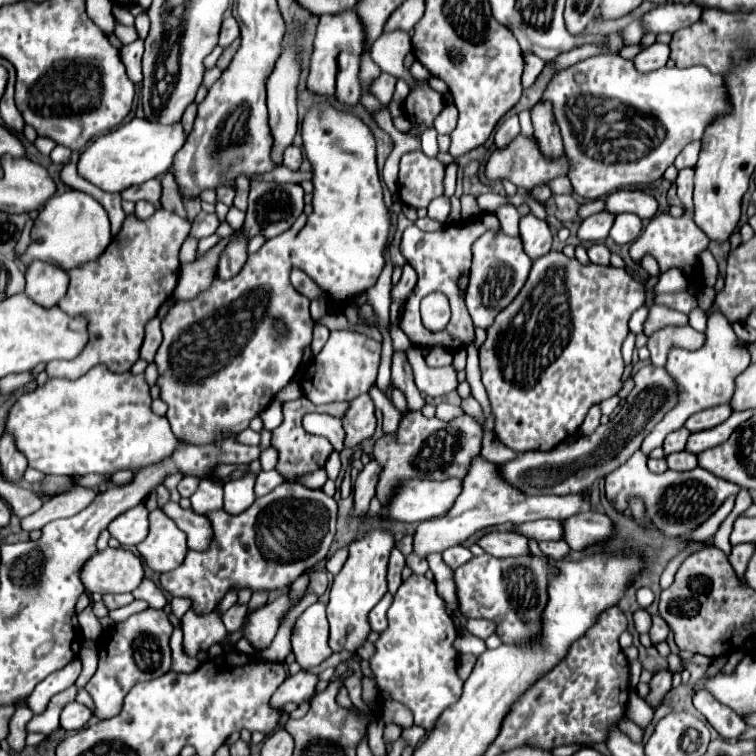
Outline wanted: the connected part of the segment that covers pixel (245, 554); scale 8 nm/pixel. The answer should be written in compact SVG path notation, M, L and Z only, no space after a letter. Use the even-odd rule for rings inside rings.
M284 482L276 486L272 492L256 498L256 502L238 516L232 516L224 510L212 510L206 514L206 518L210 518L214 530L210 546L202 552L188 550L186 560L180 568L160 574L162 588L176 598L188 598L192 602L190 608L198 614L210 614L224 598L224 594L230 590L250 588L252 592L256 590L272 592L272 590L290 588L290 582L294 582L294 578L298 578L308 568L316 566L320 560L328 556L336 534L334 498L326 496L322 490L314 490L298 482Z

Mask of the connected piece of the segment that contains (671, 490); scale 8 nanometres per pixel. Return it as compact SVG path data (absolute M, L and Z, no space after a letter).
M638 450L632 454L632 458L606 474L606 496L612 500L614 508L618 512L624 512L628 508L630 498L640 498L646 508L646 516L650 518L652 526L662 532L664 536L676 538L690 534L694 528L698 528L702 522L706 522L726 498L736 496L740 488L728 480L722 480L704 468L694 468L688 472L674 472L666 470L662 474L654 474L646 468L646 456Z

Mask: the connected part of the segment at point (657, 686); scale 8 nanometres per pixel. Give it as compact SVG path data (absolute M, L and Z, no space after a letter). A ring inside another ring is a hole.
M660 670L660 672L656 672L656 674L652 676L652 680L650 680L650 692L648 692L648 696L646 696L644 700L646 700L646 704L648 704L652 710L656 710L656 708L662 704L664 696L666 696L670 690L672 690L672 672Z

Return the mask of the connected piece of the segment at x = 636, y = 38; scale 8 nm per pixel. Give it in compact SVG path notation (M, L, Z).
M635 20L627 25L622 32L626 45L639 44L642 37L644 36L644 30L640 20Z

